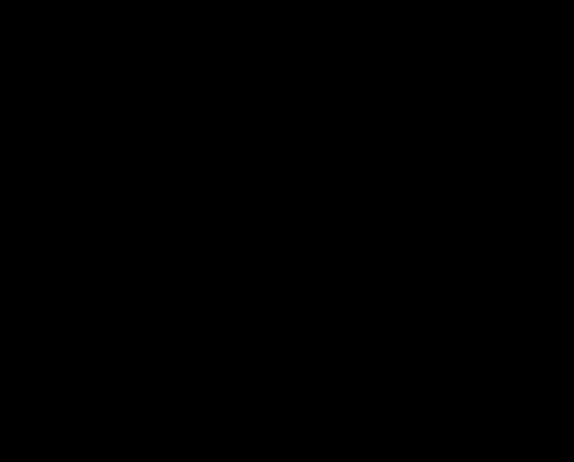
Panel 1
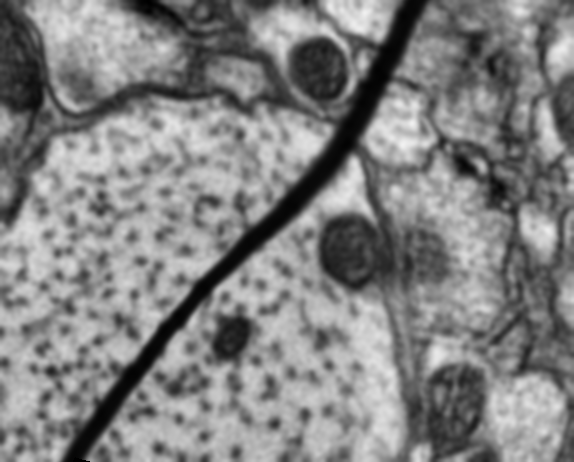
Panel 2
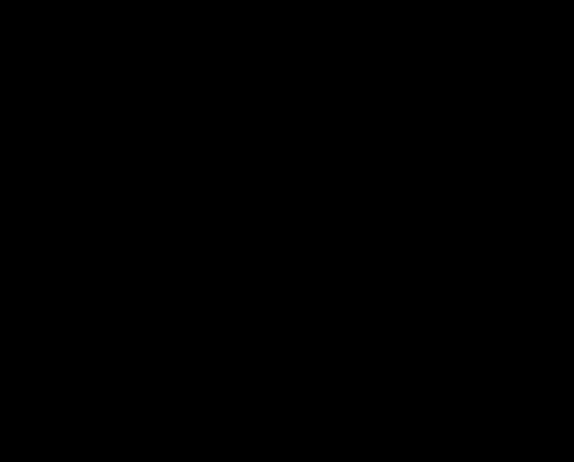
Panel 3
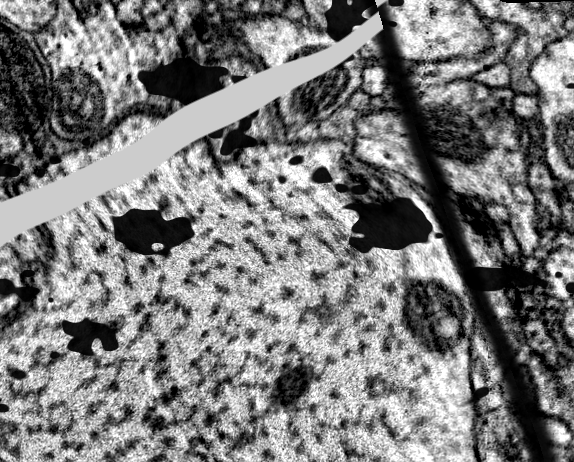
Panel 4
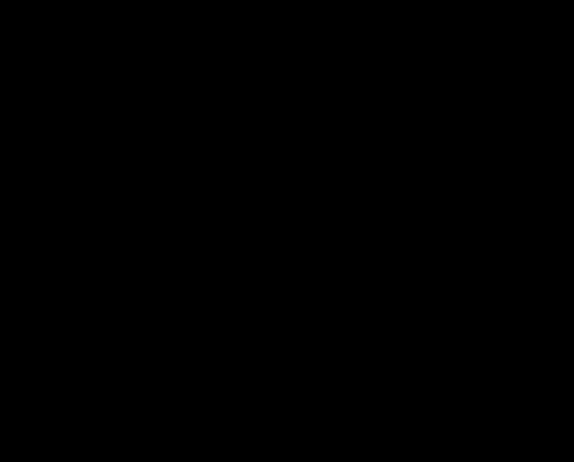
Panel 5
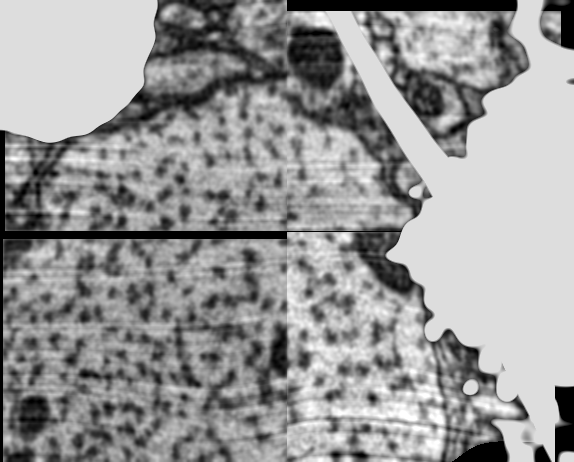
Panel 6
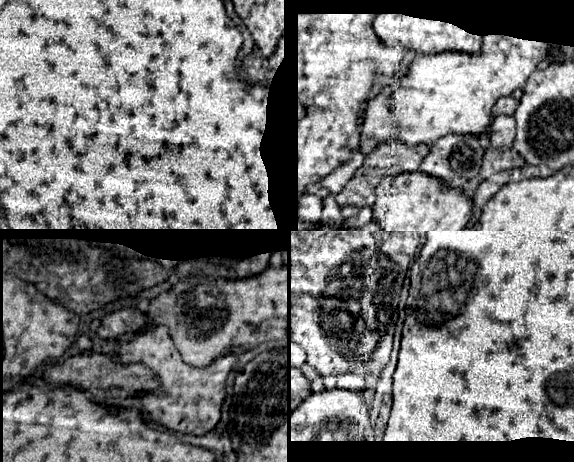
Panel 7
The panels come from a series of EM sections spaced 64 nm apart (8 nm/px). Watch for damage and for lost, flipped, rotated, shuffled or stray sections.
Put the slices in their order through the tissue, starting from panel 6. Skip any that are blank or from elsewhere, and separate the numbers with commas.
6, 7, 2, 4

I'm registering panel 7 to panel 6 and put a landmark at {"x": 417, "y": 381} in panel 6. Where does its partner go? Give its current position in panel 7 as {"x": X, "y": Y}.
{"x": 420, "y": 407}

